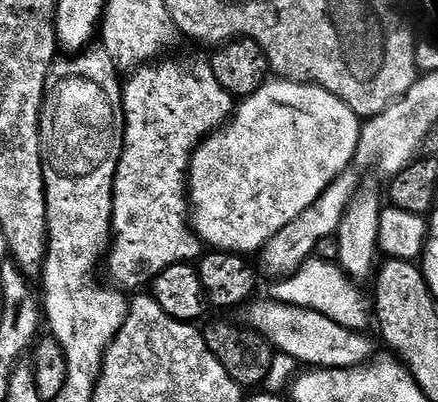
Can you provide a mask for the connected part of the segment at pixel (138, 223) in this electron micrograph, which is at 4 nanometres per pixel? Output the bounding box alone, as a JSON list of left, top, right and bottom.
[107,63,235,291]

